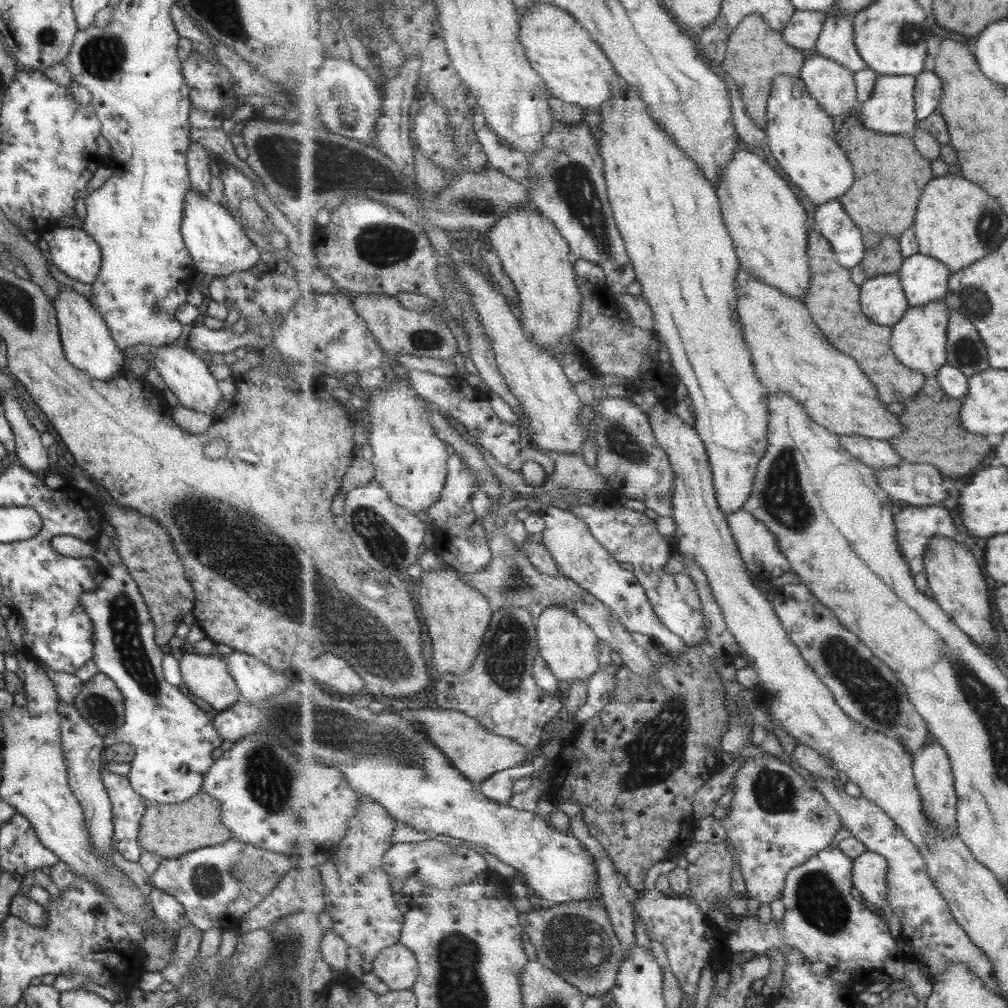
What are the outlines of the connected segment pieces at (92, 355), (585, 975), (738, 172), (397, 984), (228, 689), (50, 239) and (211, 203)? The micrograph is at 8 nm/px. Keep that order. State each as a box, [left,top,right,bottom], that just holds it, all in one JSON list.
[[51,283,124,382],[521,898,625,997],[716,146,812,300],[372,942,420,990],[177,652,241,711],[39,225,100,284],[180,190,259,277]]

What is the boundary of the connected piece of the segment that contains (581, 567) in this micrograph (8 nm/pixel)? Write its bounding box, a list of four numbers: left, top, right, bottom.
[540,506,685,654]

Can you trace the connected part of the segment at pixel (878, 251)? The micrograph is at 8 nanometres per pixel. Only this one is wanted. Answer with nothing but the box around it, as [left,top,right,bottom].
[862,235,904,279]

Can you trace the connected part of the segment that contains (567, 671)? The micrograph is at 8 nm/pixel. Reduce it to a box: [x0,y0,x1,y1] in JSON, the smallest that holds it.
[536,606,601,688]

